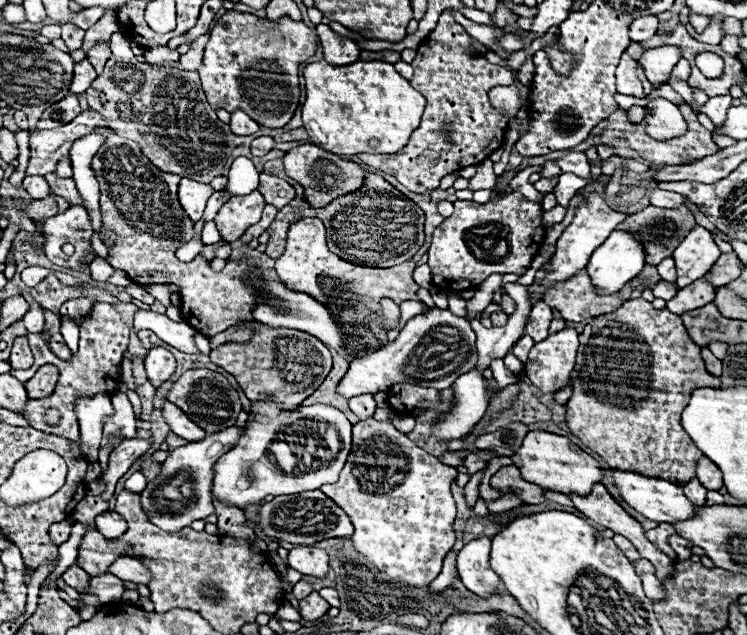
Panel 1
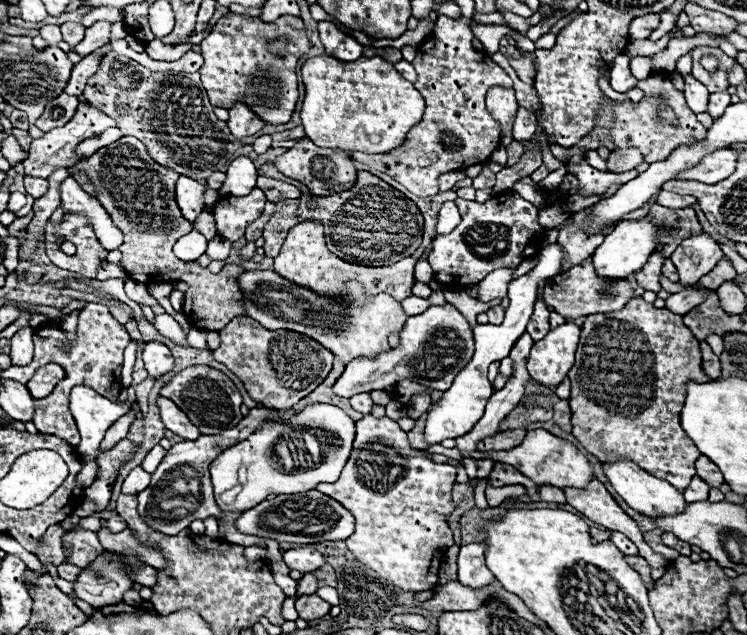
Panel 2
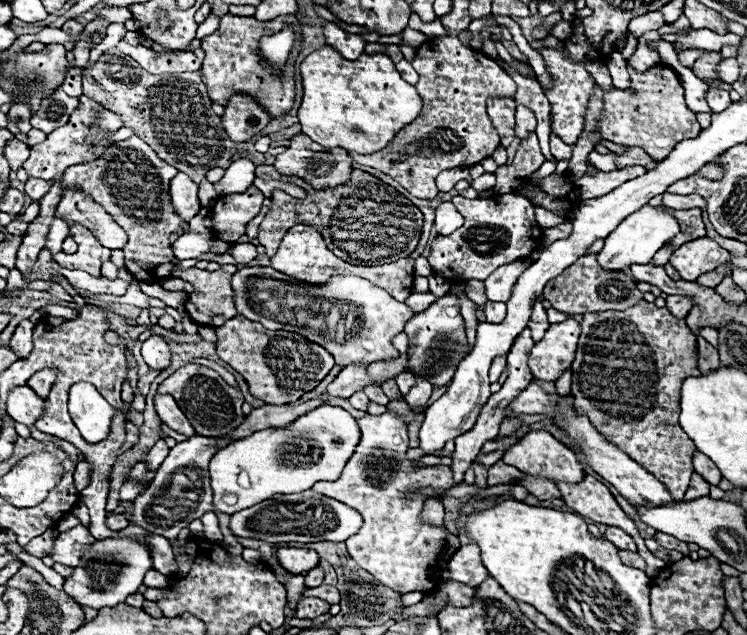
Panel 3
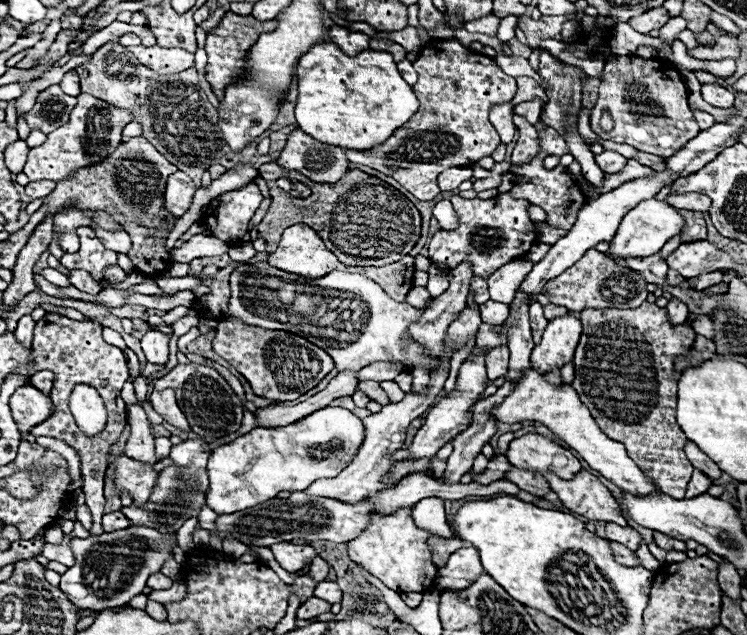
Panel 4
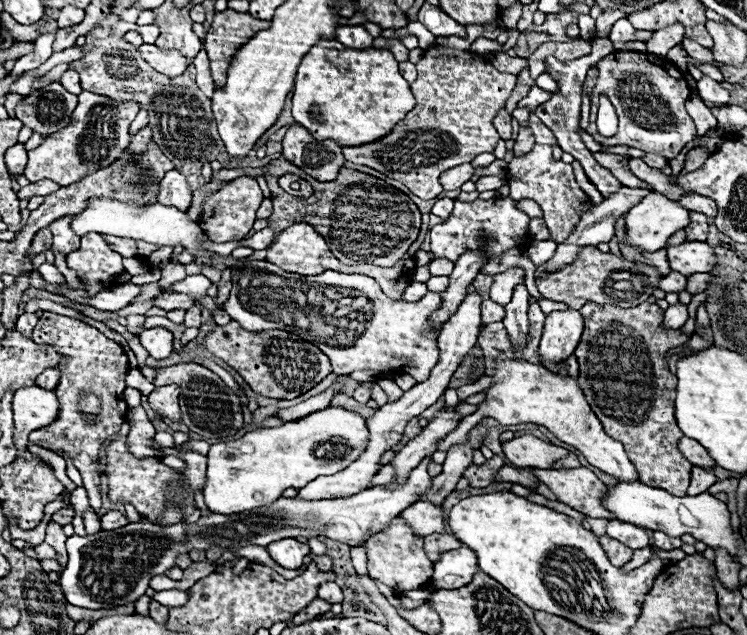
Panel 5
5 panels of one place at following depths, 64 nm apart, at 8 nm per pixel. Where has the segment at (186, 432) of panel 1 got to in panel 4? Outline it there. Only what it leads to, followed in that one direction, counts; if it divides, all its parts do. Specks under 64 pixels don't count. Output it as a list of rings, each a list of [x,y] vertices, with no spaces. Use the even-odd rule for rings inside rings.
[[[166,388],[166,390],[154,390],[150,394],[150,404],[152,408],[166,420],[170,422],[172,426],[176,428],[182,428],[182,430],[190,430],[188,428],[188,422],[182,414],[182,410],[178,408],[178,402],[176,402],[176,392],[172,388]]]

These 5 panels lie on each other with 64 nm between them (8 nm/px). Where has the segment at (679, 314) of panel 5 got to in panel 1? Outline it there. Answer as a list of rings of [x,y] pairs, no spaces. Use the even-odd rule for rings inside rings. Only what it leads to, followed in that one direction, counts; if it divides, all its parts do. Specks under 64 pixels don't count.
[[[704,276],[694,284],[680,288],[676,296],[666,302],[666,308],[670,308],[670,312],[674,314],[682,314],[682,312],[688,312],[690,308],[702,308],[702,304],[708,304],[710,300],[714,300],[714,294],[716,294],[716,288]]]

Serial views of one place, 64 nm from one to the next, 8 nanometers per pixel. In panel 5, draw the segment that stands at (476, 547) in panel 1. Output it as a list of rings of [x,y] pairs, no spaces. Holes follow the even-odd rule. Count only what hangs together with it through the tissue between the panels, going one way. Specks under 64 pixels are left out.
[[[462,546],[456,550],[448,550],[440,554],[440,560],[434,562],[434,576],[432,576],[432,586],[446,588],[446,590],[456,590],[462,588],[466,582],[472,580],[474,572],[478,570],[476,556],[470,552],[470,548]]]

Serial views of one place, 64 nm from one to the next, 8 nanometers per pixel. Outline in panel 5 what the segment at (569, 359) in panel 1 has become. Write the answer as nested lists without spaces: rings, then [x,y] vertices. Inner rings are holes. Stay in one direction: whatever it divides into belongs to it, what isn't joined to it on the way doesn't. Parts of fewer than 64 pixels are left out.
[[[554,310],[546,316],[542,338],[540,338],[540,356],[550,362],[564,362],[574,354],[578,340],[584,330],[584,318],[578,310]]]

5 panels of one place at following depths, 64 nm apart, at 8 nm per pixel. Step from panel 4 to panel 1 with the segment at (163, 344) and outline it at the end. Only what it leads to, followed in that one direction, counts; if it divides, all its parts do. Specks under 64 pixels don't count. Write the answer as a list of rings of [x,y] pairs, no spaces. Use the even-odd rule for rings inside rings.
[[[154,346],[154,348],[148,350],[148,354],[144,358],[144,366],[146,366],[146,372],[148,372],[148,380],[158,388],[176,370],[176,360],[166,348]]]

